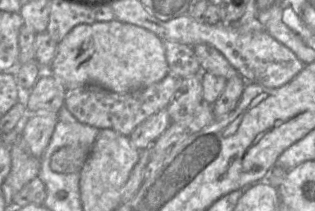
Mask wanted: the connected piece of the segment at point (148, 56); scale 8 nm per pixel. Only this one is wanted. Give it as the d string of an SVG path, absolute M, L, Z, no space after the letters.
M116 20L79 24L58 43L56 55L49 68L44 69L57 77L67 89L83 84L97 84L115 93L129 93L148 87L164 79L169 73L164 41L151 31Z

